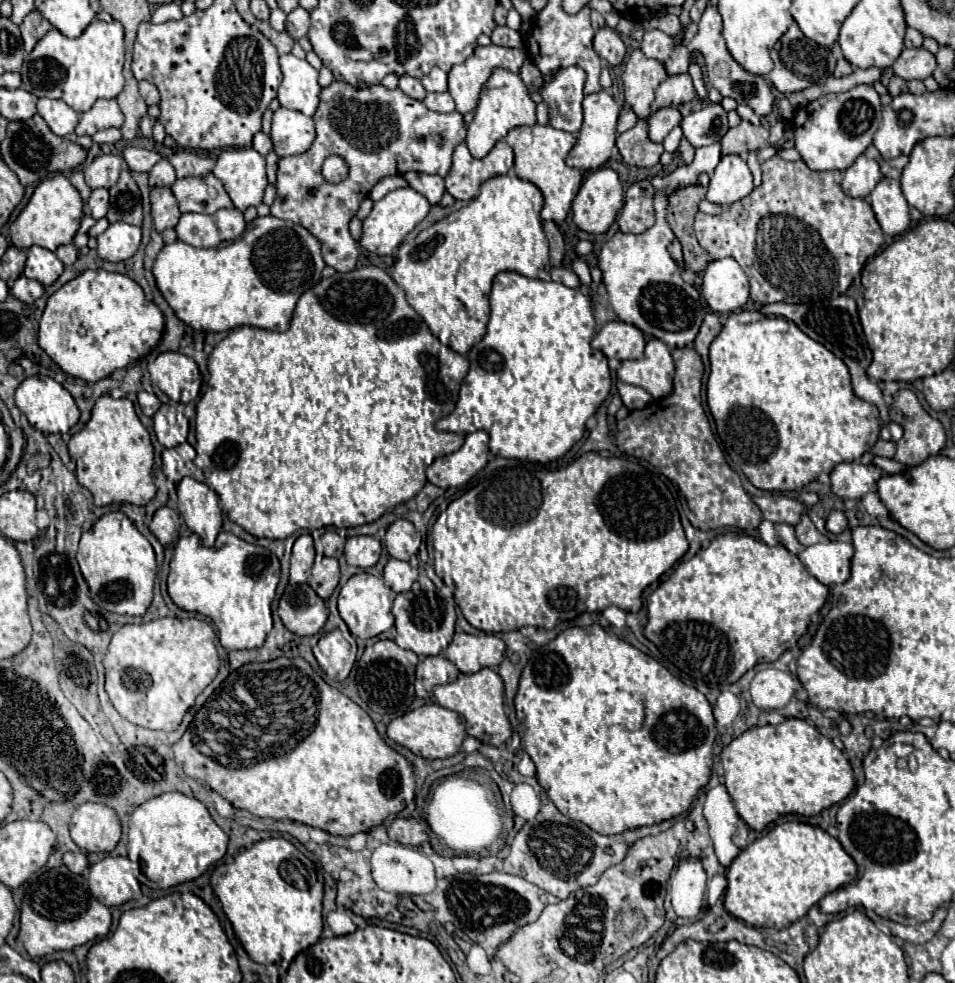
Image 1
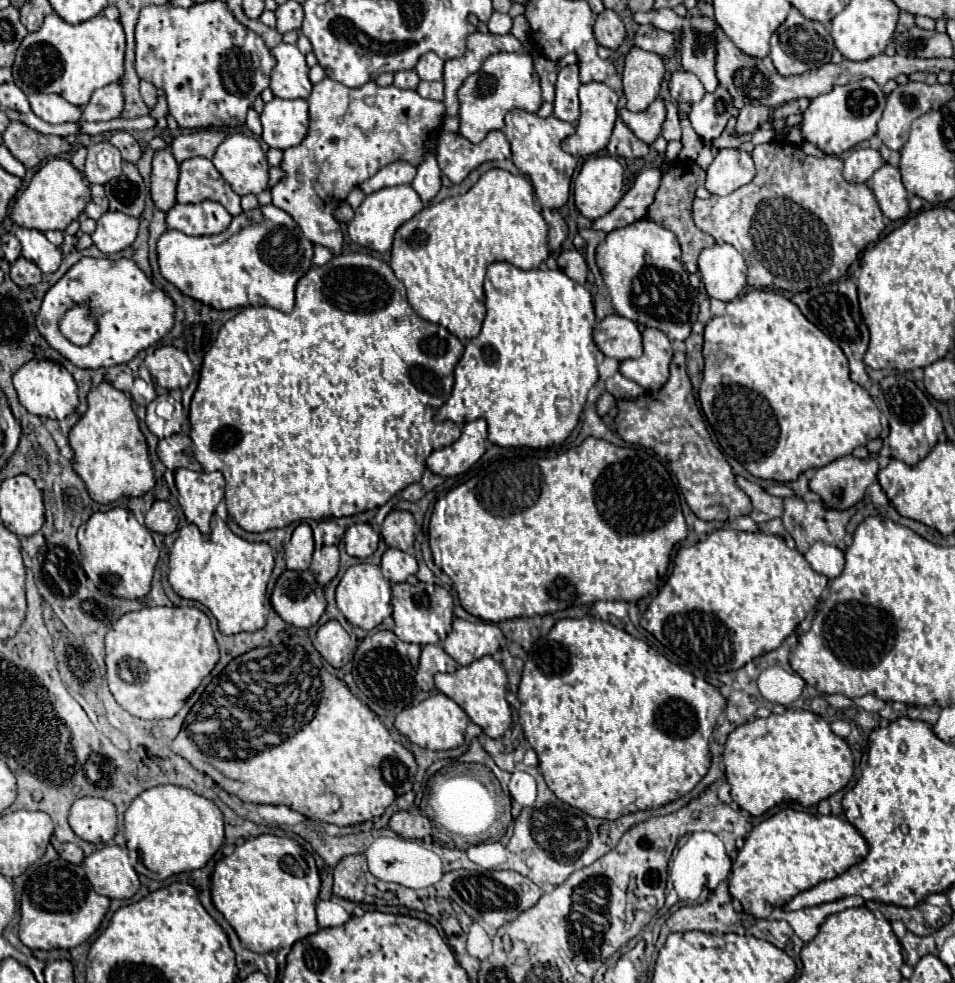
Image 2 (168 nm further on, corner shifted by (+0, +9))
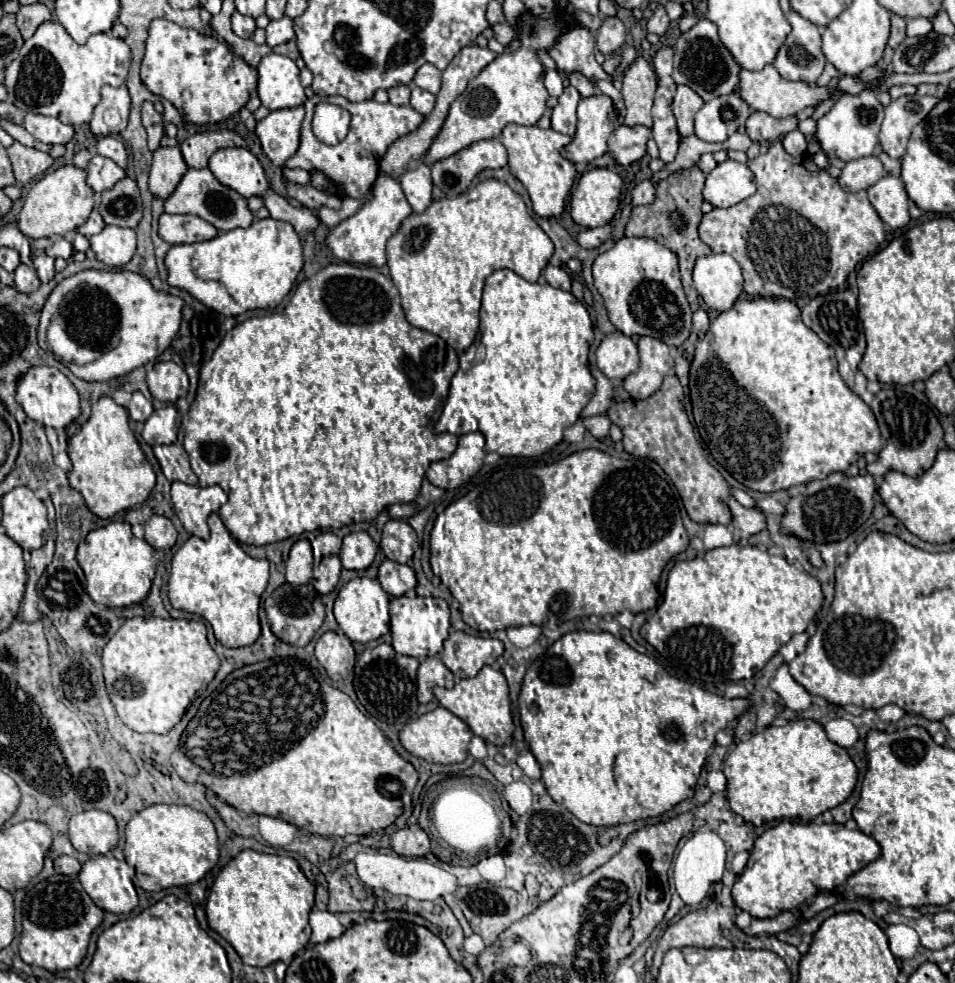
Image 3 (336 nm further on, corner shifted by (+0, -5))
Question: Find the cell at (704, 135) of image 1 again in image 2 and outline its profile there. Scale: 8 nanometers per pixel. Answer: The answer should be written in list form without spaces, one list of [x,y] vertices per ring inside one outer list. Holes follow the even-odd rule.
[[[718,87],[714,93],[706,93],[702,101],[692,105],[690,123],[704,141],[712,141],[722,133],[730,115],[732,97],[724,87]]]

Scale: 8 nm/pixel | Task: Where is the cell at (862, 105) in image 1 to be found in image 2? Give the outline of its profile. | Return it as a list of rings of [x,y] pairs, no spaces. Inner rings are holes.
[[[868,77],[848,85],[836,85],[832,91],[812,99],[808,109],[802,113],[802,137],[826,155],[842,155],[876,133],[876,123],[882,117],[884,105],[886,95],[880,85]]]

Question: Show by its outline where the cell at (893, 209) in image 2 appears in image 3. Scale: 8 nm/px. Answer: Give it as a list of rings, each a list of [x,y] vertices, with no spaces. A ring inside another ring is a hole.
[[[886,175],[868,189],[870,203],[878,211],[880,219],[892,229],[906,227],[910,223],[908,215],[908,195],[902,179]]]

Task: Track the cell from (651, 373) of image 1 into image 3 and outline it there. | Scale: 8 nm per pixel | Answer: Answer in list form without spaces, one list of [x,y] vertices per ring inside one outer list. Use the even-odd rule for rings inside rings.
[[[654,337],[638,339],[640,369],[624,379],[624,389],[632,399],[646,399],[660,389],[660,383],[668,371],[672,371],[670,349],[664,341]]]

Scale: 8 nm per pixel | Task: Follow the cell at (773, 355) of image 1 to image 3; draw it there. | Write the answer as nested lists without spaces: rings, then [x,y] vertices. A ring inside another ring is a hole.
[[[758,297],[758,299],[738,299],[732,309],[722,311],[710,325],[710,329],[706,331],[704,339],[698,341],[696,351],[694,351],[694,359],[690,365],[690,399],[692,399],[692,413],[694,413],[694,421],[698,427],[698,433],[702,437],[702,441],[706,443],[708,451],[712,453],[712,457],[744,487],[752,489],[752,491],[760,491],[760,493],[772,493],[772,491],[780,491],[780,489],[788,489],[792,485],[800,485],[800,483],[810,483],[814,479],[826,479],[830,473],[836,471],[846,471],[852,463],[858,461],[858,457],[866,455],[866,453],[878,453],[882,449],[882,437],[880,437],[880,429],[878,423],[870,411],[870,407],[852,391],[848,389],[848,385],[842,381],[838,369],[836,369],[836,357],[832,347],[828,347],[812,329],[808,329],[802,323],[800,317],[800,309],[796,303],[788,301],[788,299],[772,299],[772,297]]]

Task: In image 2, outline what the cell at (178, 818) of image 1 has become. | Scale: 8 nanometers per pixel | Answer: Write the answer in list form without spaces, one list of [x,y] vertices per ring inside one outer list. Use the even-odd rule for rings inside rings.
[[[158,785],[140,793],[124,817],[126,845],[136,849],[138,861],[150,871],[142,869],[142,875],[164,881],[170,875],[182,871],[194,871],[206,865],[206,861],[224,845],[224,819],[220,809],[206,797],[196,795],[186,787]]]

